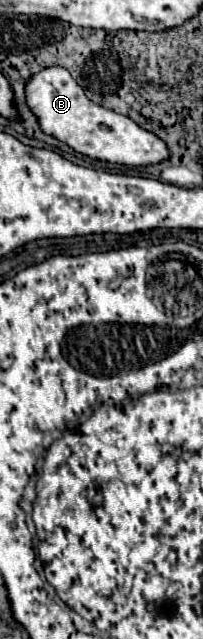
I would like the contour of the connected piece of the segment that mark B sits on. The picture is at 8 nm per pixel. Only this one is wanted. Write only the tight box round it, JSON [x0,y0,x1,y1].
[24,67,168,165]

